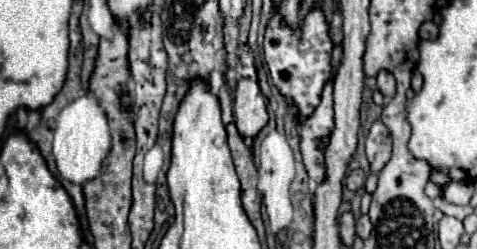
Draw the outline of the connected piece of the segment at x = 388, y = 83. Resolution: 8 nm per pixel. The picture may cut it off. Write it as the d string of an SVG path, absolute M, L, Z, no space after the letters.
M381 70L377 74L377 86L379 86L381 94L385 96L385 100L391 100L395 96L395 78L387 70Z

